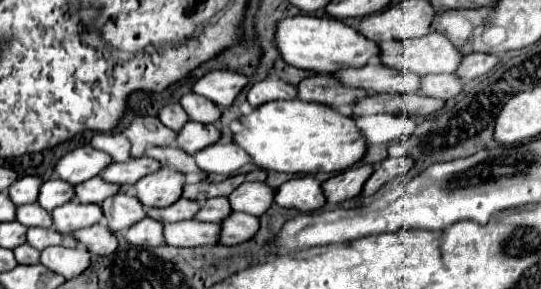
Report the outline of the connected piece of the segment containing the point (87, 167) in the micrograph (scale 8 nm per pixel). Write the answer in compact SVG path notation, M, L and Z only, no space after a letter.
M90 145L78 147L70 153L66 153L54 167L54 177L68 181L70 185L78 185L94 175L98 175L106 165L110 163L110 157L106 153L92 149Z

